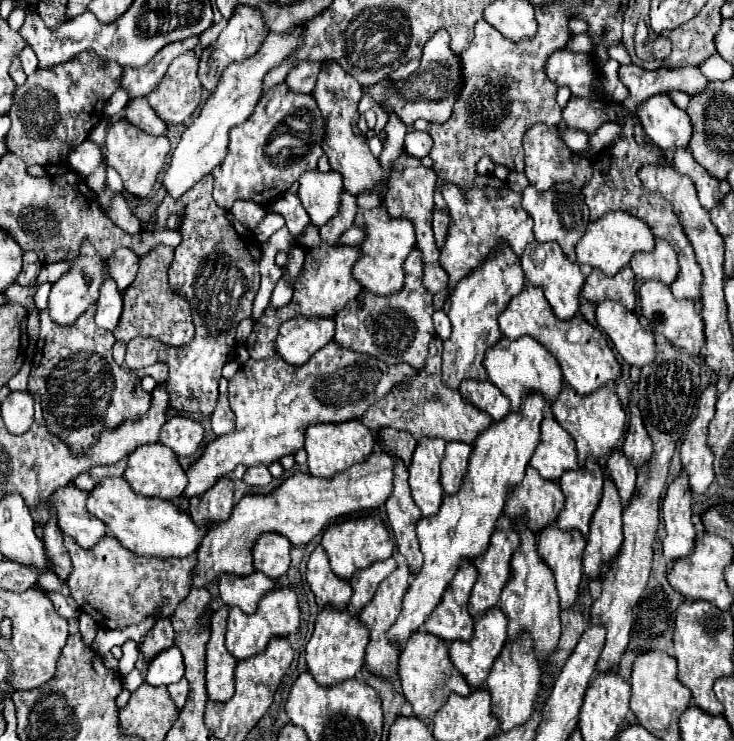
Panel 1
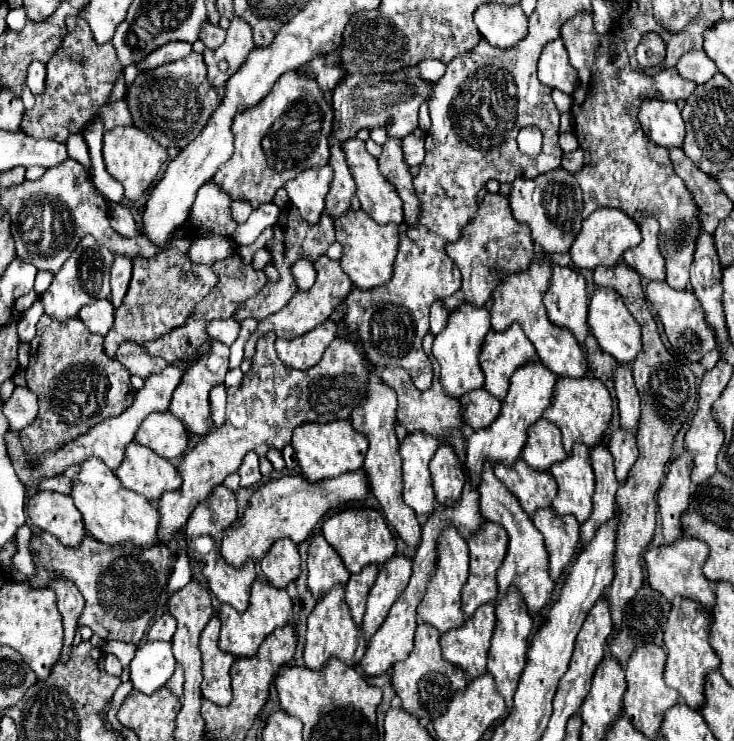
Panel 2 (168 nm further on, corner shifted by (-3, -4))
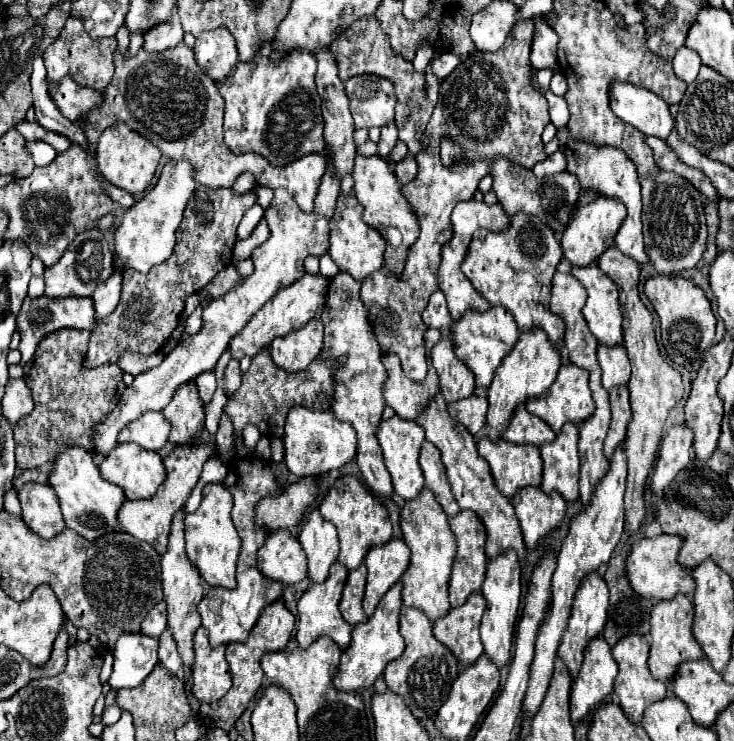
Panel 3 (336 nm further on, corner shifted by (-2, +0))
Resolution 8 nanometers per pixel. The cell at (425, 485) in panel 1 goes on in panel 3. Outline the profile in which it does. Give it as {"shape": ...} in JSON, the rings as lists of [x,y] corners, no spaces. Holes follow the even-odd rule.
{"shape":[[[392,416],[388,420],[382,420],[378,424],[376,430],[376,438],[380,442],[382,448],[382,456],[384,456],[384,464],[392,476],[392,488],[394,492],[404,498],[404,500],[412,500],[414,496],[418,496],[418,492],[424,486],[424,476],[422,476],[422,468],[418,466],[418,454],[420,454],[420,446],[424,442],[424,428],[418,426],[414,420],[404,420],[400,416]],[[380,432],[388,432],[382,436],[380,440]]]}

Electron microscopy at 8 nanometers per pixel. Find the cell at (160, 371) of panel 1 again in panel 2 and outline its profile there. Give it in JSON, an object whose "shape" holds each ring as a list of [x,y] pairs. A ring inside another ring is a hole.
{"shape":[[[125,342],[119,346],[115,358],[135,376],[141,376],[141,378],[147,378],[151,376],[151,372],[161,372],[167,362],[163,358],[155,358],[155,356],[149,356],[139,344],[133,344],[133,342]]]}

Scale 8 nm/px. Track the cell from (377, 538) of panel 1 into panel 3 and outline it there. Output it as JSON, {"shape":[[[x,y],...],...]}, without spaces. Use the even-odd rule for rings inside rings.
{"shape":[[[356,476],[338,478],[330,486],[326,496],[322,498],[320,512],[322,512],[324,520],[328,520],[336,526],[338,538],[340,538],[338,560],[350,570],[358,568],[364,562],[364,556],[370,546],[384,544],[392,538],[392,524],[390,524],[390,516],[388,516],[386,506]]]}

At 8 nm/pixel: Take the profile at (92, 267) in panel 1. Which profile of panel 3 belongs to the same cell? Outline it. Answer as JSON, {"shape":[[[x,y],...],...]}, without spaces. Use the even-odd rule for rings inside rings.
{"shape":[[[96,228],[84,230],[78,234],[72,244],[66,248],[62,258],[46,268],[44,280],[46,280],[46,296],[50,298],[66,298],[66,296],[92,296],[94,288],[102,284],[110,276],[112,266],[112,252],[104,238],[104,234]]]}

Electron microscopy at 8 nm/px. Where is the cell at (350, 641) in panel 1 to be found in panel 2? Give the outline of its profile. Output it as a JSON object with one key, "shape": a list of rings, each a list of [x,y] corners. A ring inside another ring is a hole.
{"shape":[[[333,586],[315,606],[315,610],[309,614],[307,618],[307,644],[305,644],[305,666],[311,670],[319,670],[323,668],[331,658],[341,660],[343,664],[357,668],[361,662],[361,656],[365,654],[367,642],[359,630],[359,626],[355,624],[355,620],[351,618],[349,606],[345,604],[345,588],[341,586]]]}

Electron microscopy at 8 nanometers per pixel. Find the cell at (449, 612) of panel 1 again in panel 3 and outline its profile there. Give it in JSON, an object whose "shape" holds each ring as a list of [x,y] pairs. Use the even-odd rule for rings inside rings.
{"shape":[[[424,488],[420,490],[420,496],[404,502],[404,506],[400,508],[400,528],[404,542],[412,550],[410,566],[402,574],[402,602],[404,606],[412,606],[426,612],[430,622],[434,622],[436,618],[442,618],[450,608],[448,578],[456,556],[456,540],[448,526],[448,516],[436,502],[434,494]]]}

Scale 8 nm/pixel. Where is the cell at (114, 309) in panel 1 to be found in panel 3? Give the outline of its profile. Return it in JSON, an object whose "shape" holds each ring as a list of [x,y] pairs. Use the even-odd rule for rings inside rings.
{"shape":[[[38,296],[38,298],[24,298],[24,304],[20,308],[20,316],[16,318],[16,330],[20,332],[20,354],[22,354],[22,364],[26,364],[32,354],[36,352],[40,340],[60,328],[84,328],[90,330],[96,326],[96,318],[94,318],[94,308],[92,308],[92,300],[48,300],[46,296]]]}

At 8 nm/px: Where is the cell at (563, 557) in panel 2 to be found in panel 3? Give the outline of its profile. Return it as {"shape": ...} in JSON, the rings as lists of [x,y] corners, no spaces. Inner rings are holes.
{"shape":[[[524,488],[510,500],[522,528],[526,548],[536,548],[562,522],[566,500],[558,492],[544,494],[540,488]]]}

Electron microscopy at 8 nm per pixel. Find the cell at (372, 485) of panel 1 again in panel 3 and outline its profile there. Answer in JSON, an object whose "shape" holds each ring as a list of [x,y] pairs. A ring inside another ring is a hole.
{"shape":[[[304,478],[298,484],[290,484],[280,496],[266,498],[256,506],[256,524],[266,526],[270,532],[276,528],[292,528],[312,506],[316,494],[316,478]]]}

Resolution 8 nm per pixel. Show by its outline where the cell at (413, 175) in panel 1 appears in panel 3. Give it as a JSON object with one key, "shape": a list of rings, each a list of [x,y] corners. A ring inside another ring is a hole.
{"shape":[[[392,122],[392,124],[386,124],[386,126],[382,128],[382,134],[380,134],[378,154],[380,154],[382,158],[386,158],[386,156],[390,154],[390,150],[396,146],[396,142],[398,142],[398,128],[396,128],[396,124],[394,124],[394,122]]]}

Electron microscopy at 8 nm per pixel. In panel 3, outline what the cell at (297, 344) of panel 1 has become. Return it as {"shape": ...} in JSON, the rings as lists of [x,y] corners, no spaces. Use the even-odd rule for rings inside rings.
{"shape":[[[310,320],[306,326],[272,340],[272,344],[268,346],[272,362],[286,372],[304,370],[320,354],[322,338],[324,338],[322,322]]]}

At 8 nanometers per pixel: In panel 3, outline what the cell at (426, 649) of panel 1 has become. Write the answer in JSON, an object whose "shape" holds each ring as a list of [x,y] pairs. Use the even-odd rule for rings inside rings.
{"shape":[[[404,606],[400,610],[400,634],[404,638],[406,650],[402,652],[400,658],[392,660],[384,668],[384,674],[382,674],[384,682],[392,692],[402,696],[402,700],[418,720],[434,720],[438,708],[448,698],[452,682],[458,676],[458,660],[444,644],[440,644],[434,638],[432,622],[418,608]]]}

